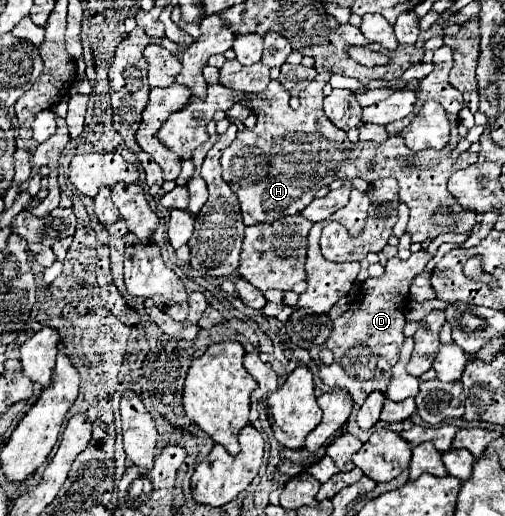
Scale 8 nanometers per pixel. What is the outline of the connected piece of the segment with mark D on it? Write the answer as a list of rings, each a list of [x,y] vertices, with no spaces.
[[[423,249],[419,253],[413,253],[405,261],[393,257],[387,261],[385,273],[381,277],[367,279],[363,283],[351,307],[333,321],[335,325],[331,339],[325,341],[325,347],[331,351],[335,347],[353,347],[353,345],[357,347],[349,349],[341,357],[335,357],[331,365],[319,365],[319,377],[325,381],[325,385],[329,385],[331,389],[347,389],[347,393],[353,397],[357,405],[363,405],[363,401],[371,391],[385,393],[391,377],[391,367],[393,363],[397,363],[399,349],[405,339],[403,327],[405,327],[405,307],[409,301],[409,285],[413,277],[425,269],[431,257],[432,255]]]

